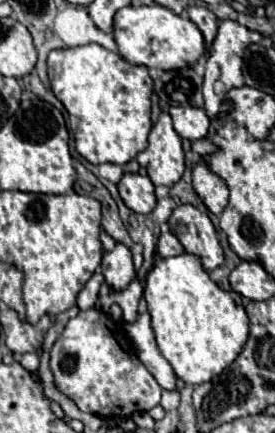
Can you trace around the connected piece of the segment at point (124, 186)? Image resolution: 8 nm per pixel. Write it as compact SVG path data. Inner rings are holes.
M123 174L121 182L117 184L119 194L127 208L137 214L149 214L155 208L155 186L149 176L141 174Z

